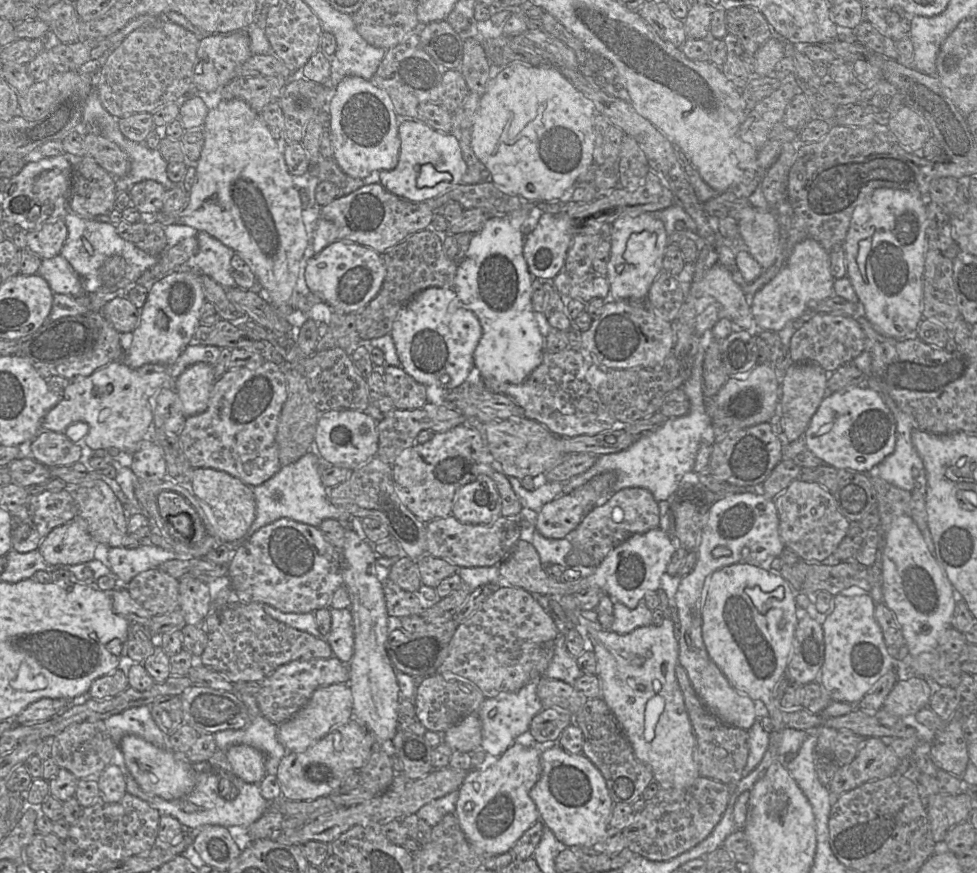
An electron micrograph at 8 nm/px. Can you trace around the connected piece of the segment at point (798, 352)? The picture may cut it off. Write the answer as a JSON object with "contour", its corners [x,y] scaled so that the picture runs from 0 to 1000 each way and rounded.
{"contour":[[[837,360],[815,377],[809,389],[811,416],[832,415],[846,427],[873,414],[885,401],[885,383],[879,369],[864,361]]]}

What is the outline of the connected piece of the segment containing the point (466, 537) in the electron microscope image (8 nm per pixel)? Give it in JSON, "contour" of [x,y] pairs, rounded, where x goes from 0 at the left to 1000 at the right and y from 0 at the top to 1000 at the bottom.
{"contour":[[[532,588],[512,591],[502,600],[477,600],[463,589],[436,600],[437,635],[469,649],[502,649],[512,647],[524,632],[534,612]]]}

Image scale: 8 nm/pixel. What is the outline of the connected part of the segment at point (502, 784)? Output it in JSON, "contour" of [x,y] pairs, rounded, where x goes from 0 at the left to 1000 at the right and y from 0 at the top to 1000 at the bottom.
{"contour":[[[527,850],[502,879],[480,883],[469,904],[465,932],[479,963],[496,979],[521,976],[535,954],[553,939],[542,906],[554,888],[554,858]]]}

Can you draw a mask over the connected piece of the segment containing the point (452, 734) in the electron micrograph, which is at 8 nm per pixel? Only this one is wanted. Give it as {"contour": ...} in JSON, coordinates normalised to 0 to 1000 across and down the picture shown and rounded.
{"contour":[[[489,816],[473,822],[452,841],[452,849],[463,860],[482,861],[492,857],[493,828]]]}

